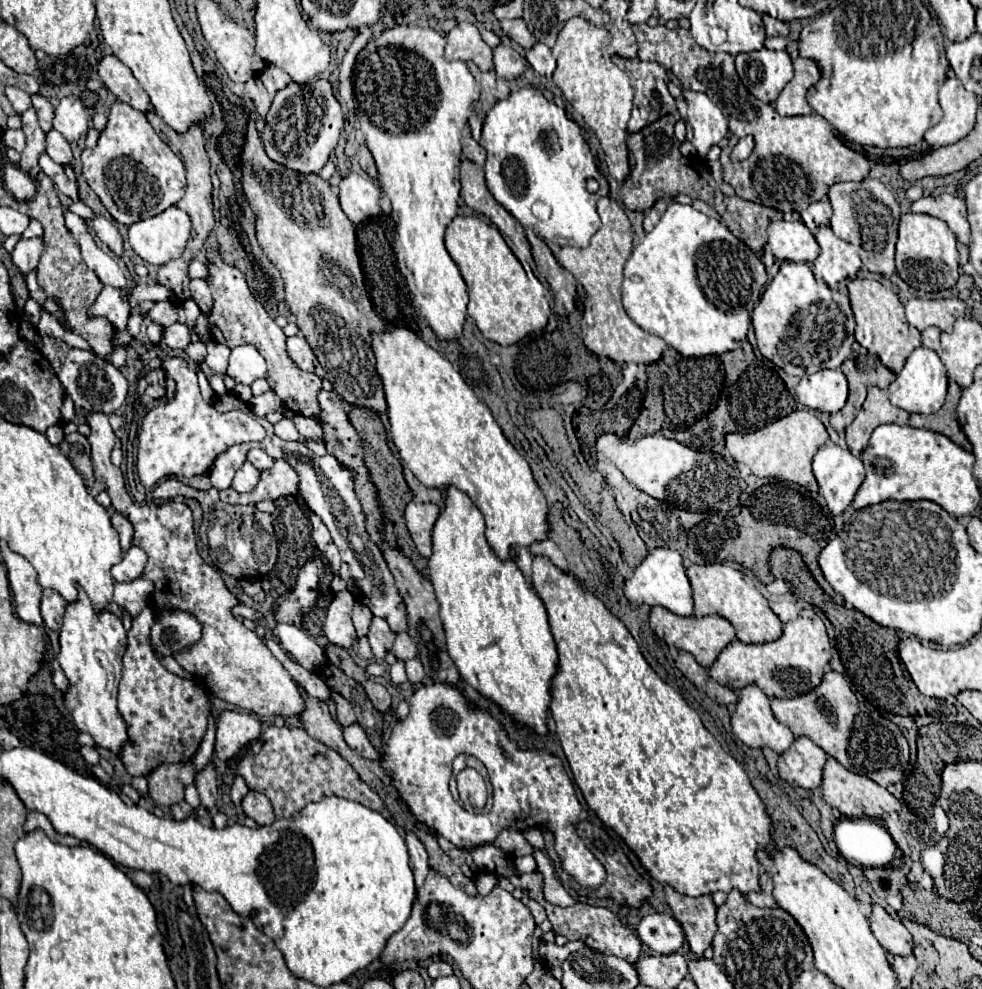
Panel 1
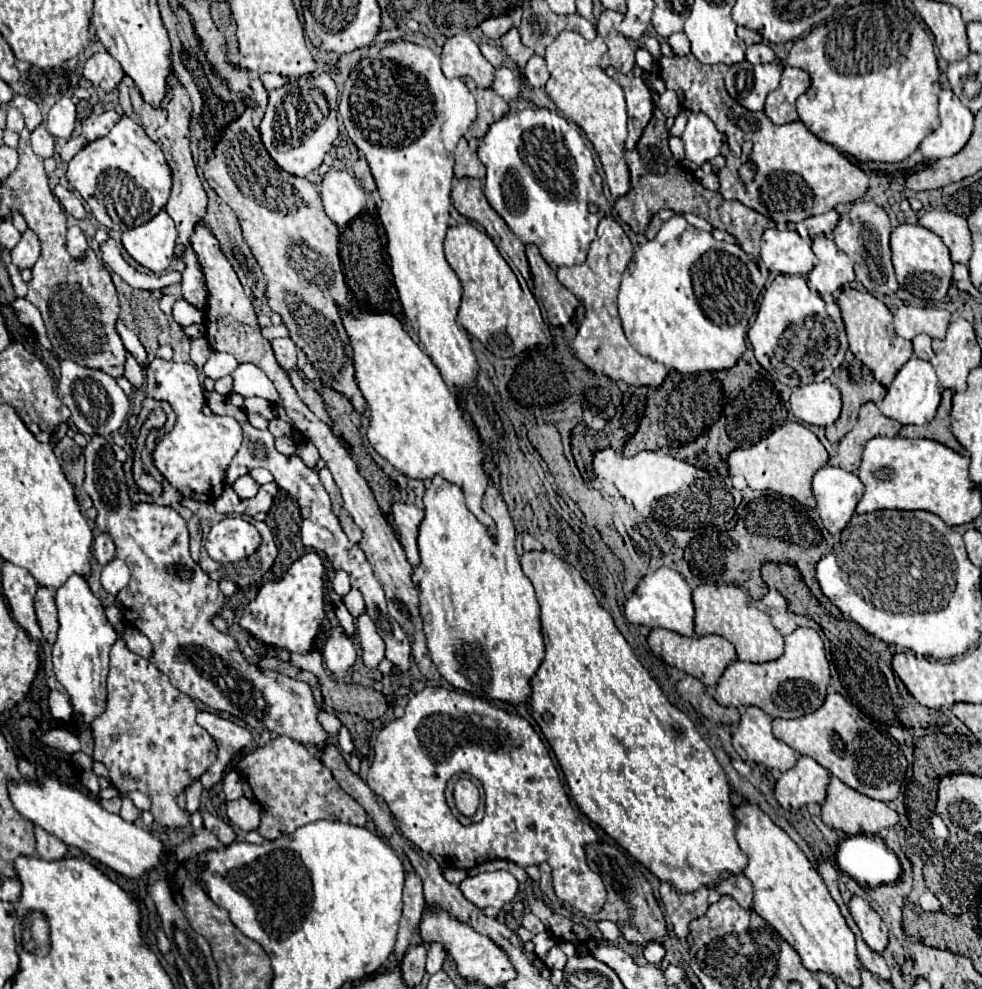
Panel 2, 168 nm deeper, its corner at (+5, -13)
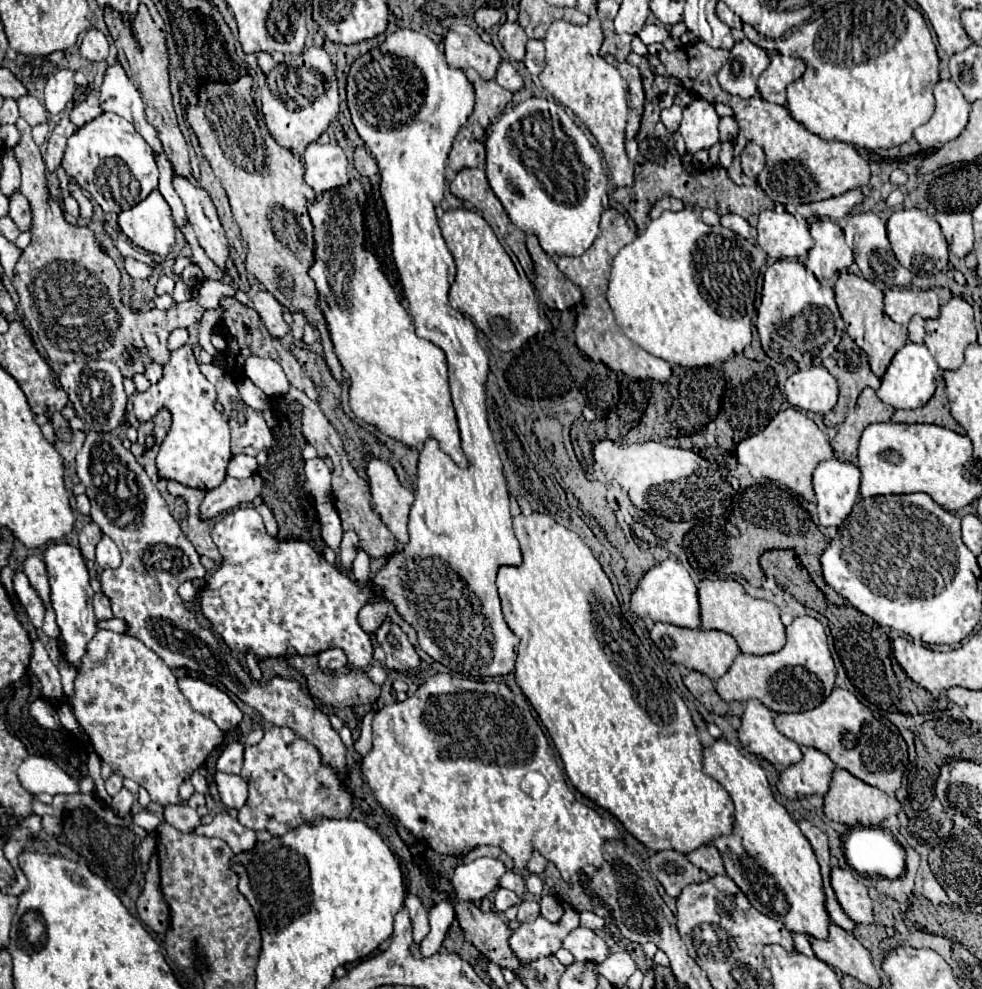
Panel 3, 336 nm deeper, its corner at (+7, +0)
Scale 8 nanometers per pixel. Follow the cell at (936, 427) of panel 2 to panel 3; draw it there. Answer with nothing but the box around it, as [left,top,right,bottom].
[891,378,965,434]

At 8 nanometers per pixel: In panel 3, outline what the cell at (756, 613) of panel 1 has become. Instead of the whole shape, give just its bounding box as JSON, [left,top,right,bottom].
[699,580,785,654]

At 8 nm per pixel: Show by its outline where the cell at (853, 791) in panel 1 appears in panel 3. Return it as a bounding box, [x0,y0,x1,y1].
[825,768,901,826]

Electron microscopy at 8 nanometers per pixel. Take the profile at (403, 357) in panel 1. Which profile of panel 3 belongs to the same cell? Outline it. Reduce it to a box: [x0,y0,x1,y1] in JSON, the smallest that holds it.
[307,180,467,468]

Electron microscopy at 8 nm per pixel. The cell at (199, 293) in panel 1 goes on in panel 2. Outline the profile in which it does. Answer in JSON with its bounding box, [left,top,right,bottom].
[181,247,207,309]

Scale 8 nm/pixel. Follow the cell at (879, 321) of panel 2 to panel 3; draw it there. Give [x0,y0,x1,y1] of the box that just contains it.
[835,272,907,376]

